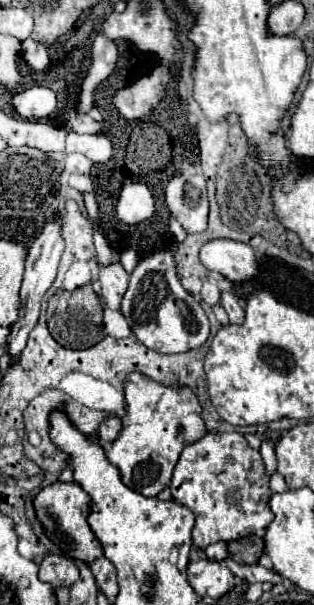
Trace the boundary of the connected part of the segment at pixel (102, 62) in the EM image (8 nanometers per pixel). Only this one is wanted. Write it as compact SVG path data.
M98 33L92 41L92 65L90 65L90 71L82 83L82 93L80 93L82 109L90 107L94 87L98 83L102 83L114 71L116 59L118 59L118 51L116 51L114 41L110 41L106 35Z

